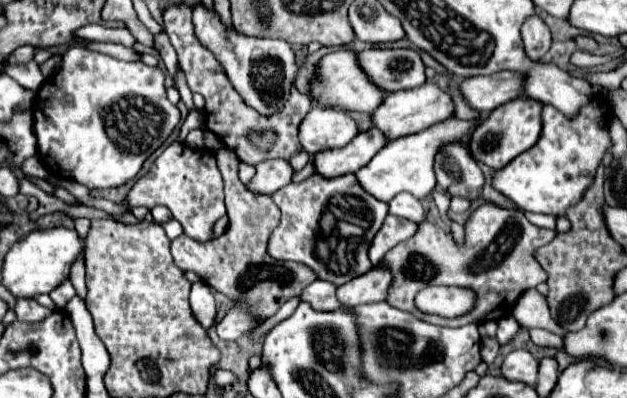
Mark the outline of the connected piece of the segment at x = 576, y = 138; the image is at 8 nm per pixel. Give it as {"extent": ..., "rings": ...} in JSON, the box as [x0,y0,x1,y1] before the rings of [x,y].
{"extent":[493,97,611,215],"rings":[[[593,97],[575,119],[567,119],[555,107],[543,107],[543,131],[535,147],[515,157],[509,165],[493,173],[493,189],[509,197],[521,211],[565,215],[569,205],[579,203],[585,189],[591,185],[595,169],[603,159],[603,153],[611,149],[607,127],[607,103],[601,97]]]}

